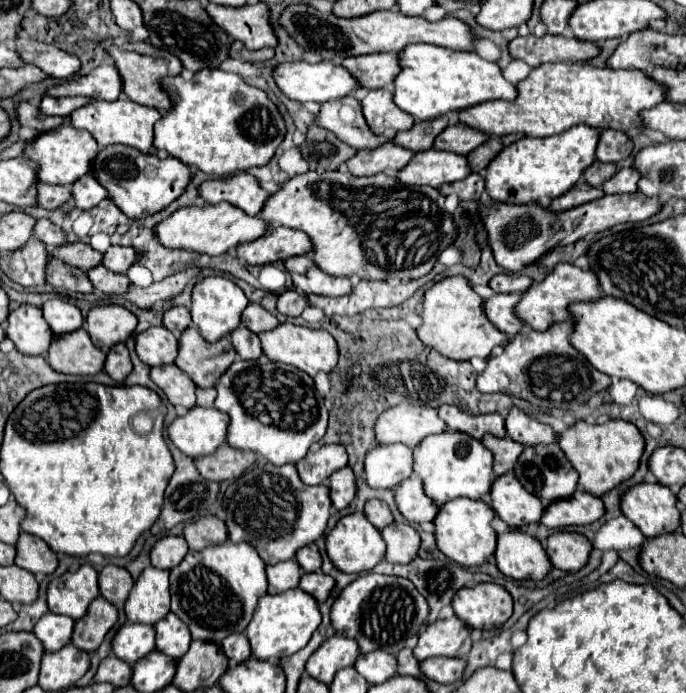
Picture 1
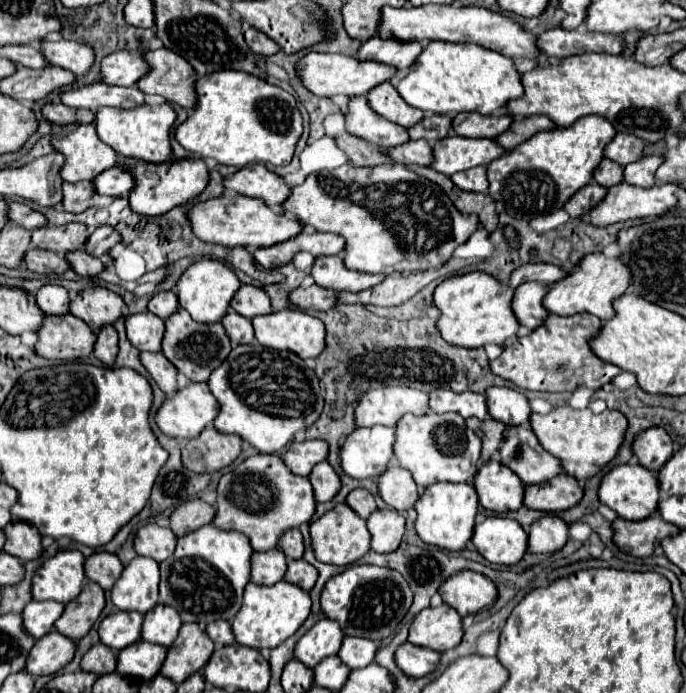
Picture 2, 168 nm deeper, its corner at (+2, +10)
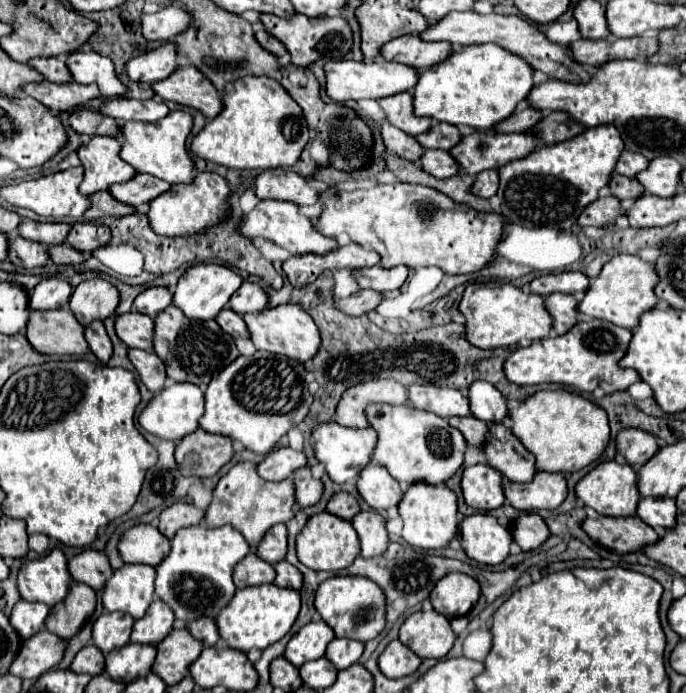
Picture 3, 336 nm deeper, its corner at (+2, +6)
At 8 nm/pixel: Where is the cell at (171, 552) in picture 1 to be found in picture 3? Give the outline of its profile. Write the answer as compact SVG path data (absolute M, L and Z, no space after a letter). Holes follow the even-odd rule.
M136 524L128 528L118 542L118 554L126 564L158 566L168 552L170 540L152 524Z

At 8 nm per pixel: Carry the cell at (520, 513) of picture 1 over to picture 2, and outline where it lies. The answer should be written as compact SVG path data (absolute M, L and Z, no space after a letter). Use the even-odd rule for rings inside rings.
M490 460L476 474L478 500L486 510L512 512L524 506L524 482L502 462Z

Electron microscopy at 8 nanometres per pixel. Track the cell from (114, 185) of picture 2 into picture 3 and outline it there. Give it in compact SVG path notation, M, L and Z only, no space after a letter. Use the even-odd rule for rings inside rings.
M136 174L130 182L124 184L114 184L110 188L110 194L118 198L118 202L132 204L132 206L142 206L160 196L162 192L170 190L170 184L164 180L158 180L150 174Z

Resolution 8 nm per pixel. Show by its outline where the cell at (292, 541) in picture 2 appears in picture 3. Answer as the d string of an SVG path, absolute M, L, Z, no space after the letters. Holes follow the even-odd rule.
M284 524L272 526L264 534L262 544L256 546L256 554L262 560L266 560L268 564L276 564L276 562L284 560L284 556L286 556L286 538L288 538L288 532L286 532Z

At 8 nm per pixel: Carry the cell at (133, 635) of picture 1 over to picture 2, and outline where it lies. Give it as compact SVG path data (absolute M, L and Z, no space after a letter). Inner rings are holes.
M114 612L100 622L100 642L118 652L142 638L142 622L144 614L140 612Z

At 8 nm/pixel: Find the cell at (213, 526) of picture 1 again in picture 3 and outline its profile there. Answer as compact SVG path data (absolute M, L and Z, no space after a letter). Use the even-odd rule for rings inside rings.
M176 502L174 506L168 506L166 510L162 510L158 528L162 530L162 534L166 538L172 538L174 532L178 532L180 528L200 524L202 520L204 520L204 510L200 510L188 502Z

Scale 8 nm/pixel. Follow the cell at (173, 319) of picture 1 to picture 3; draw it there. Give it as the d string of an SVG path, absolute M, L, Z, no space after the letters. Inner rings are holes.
M160 286L142 290L134 300L134 308L150 318L156 318L156 314L162 312L164 308L168 308L170 304L172 304L172 292L168 288L160 288Z

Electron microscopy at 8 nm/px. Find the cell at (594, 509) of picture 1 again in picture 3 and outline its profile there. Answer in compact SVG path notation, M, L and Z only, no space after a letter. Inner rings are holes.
M536 472L534 480L518 484L504 478L504 494L506 502L520 512L532 510L552 510L560 506L566 498L566 478L564 474L554 472Z

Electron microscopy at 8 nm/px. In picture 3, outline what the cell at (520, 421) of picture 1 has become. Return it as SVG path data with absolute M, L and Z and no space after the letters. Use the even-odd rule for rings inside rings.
M472 382L468 386L470 414L484 422L504 422L508 418L506 398L490 382Z

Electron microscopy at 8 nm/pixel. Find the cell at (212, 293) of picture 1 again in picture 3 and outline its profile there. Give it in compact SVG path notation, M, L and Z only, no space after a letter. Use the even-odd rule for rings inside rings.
M196 264L196 266L190 266L178 280L178 286L174 292L174 304L188 318L212 320L228 304L230 296L240 288L240 284L242 284L242 276L222 264Z

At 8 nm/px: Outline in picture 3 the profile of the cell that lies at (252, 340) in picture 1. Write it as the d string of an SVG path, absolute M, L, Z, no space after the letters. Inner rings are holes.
M228 306L220 312L220 316L216 316L216 322L220 322L220 328L224 332L228 332L232 338L248 338L246 322L242 320L240 314L236 314L234 310L230 310Z

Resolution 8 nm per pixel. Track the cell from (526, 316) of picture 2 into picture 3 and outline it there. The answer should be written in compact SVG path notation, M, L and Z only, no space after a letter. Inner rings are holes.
M550 294L546 298L546 308L554 320L554 332L566 334L578 322L578 300L570 294Z

